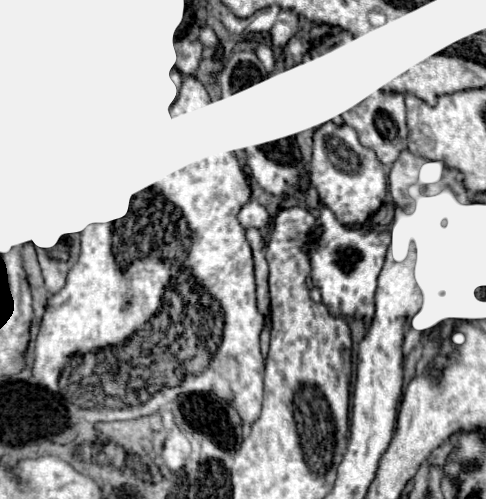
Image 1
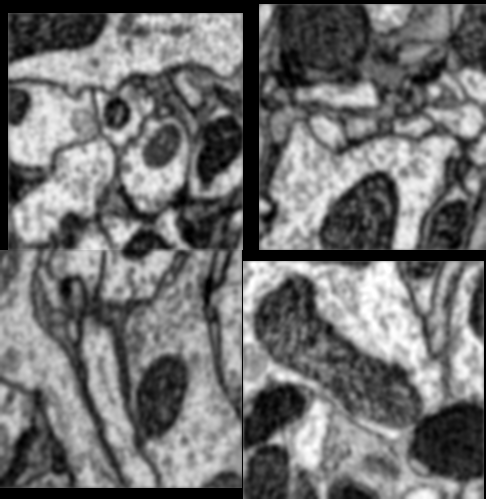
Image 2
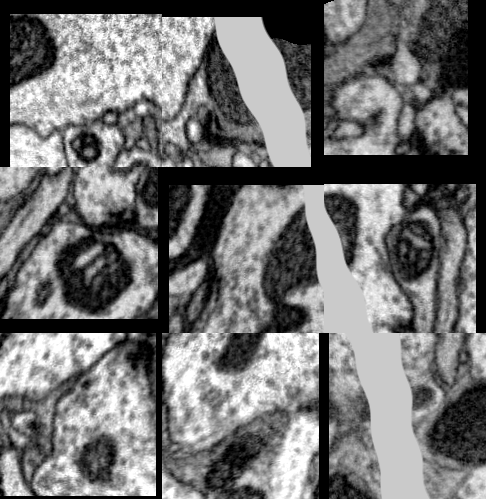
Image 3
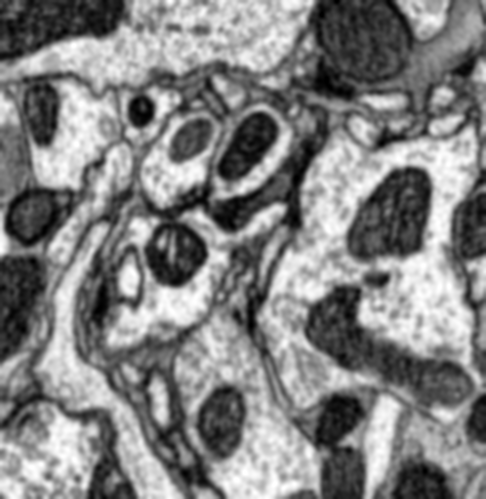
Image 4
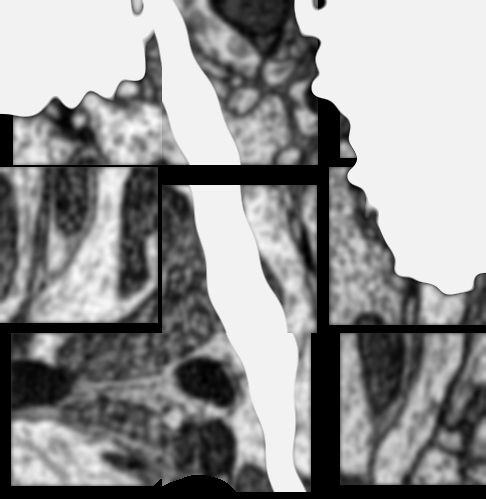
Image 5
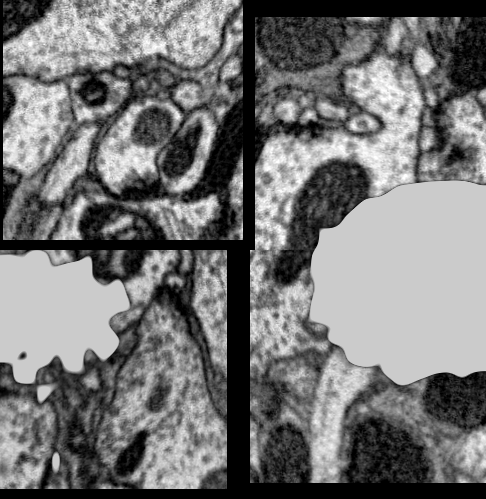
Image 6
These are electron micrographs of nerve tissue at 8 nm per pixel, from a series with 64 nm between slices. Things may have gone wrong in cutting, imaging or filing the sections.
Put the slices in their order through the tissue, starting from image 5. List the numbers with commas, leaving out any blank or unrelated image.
5, 1, 2, 4, 3, 6

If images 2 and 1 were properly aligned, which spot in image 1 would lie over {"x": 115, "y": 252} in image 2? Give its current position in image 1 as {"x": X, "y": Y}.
{"x": 367, "y": 278}

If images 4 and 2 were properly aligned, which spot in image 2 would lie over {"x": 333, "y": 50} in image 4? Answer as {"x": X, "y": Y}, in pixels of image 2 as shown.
{"x": 293, "y": 41}

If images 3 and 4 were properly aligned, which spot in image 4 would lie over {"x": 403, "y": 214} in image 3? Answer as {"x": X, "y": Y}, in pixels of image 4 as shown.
{"x": 472, "y": 189}

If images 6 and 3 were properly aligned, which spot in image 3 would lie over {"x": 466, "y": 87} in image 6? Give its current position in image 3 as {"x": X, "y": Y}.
{"x": 450, "y": 91}

